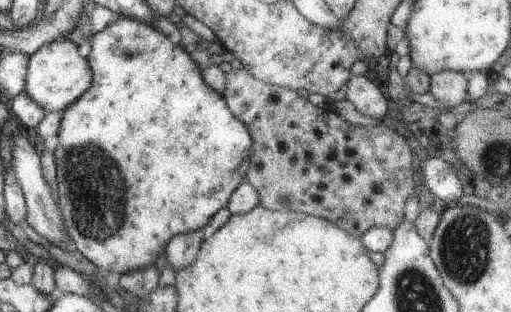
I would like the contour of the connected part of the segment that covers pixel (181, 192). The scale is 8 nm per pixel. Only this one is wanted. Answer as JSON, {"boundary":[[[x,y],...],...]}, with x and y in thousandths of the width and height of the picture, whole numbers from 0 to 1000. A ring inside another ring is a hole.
{"boundary":[[[235,51],[219,83],[180,109],[176,135],[180,157],[170,189],[182,231],[182,260],[178,279],[123,359],[115,452],[106,481],[112,526],[112,657],[119,673],[127,740],[147,801],[168,821],[202,875],[215,869],[241,881],[313,846],[323,788],[339,756],[397,734],[417,686],[444,663],[452,622],[481,580],[495,449],[481,401],[446,346],[440,314],[403,269],[393,240],[395,221],[362,163],[362,151],[339,141],[329,115],[299,96],[294,77]]]}

